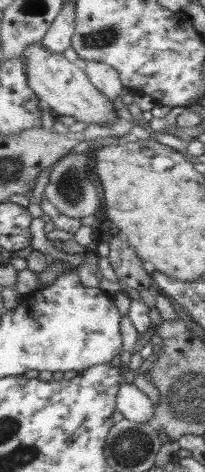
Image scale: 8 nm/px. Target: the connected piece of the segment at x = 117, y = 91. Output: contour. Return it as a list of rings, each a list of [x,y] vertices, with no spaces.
[[[84,60],[82,65],[90,82],[108,101],[113,102],[116,97],[121,97],[123,84],[117,70],[105,62],[96,62],[95,60]]]

